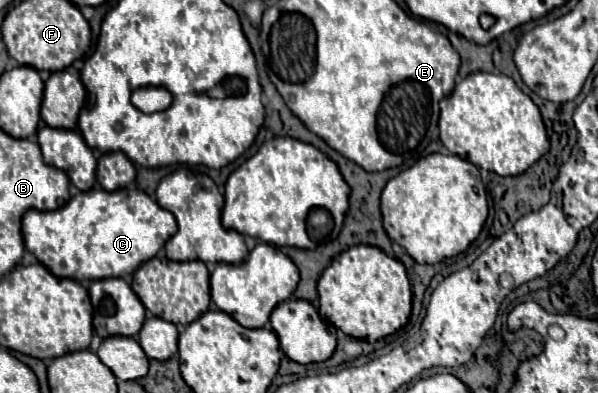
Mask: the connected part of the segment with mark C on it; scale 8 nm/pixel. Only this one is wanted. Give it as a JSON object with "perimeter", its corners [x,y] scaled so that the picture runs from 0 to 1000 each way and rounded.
{"perimeter":[[[227,471],[197,486],[137,486],[94,537],[50,532],[37,562],[40,618],[94,705],[154,715],[221,700],[294,593],[294,557]]]}

